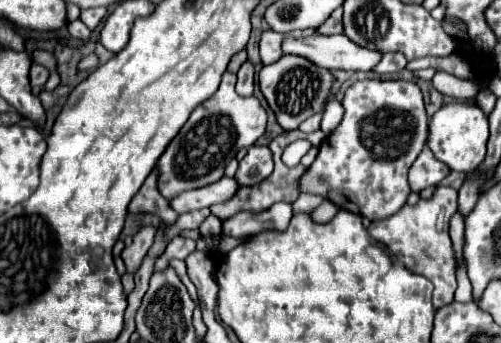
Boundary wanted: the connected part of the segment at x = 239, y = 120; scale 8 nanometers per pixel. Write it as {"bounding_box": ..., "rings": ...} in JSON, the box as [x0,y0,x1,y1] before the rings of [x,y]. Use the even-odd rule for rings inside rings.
{"bounding_box":[158,71,266,199],"rings":[[[226,71],[218,91],[200,107],[196,107],[186,121],[186,127],[170,141],[170,147],[162,153],[158,169],[162,171],[160,191],[166,199],[172,199],[184,191],[206,187],[224,177],[224,169],[238,149],[250,147],[266,131],[266,111],[256,97],[240,97],[234,91],[236,75]]]}

